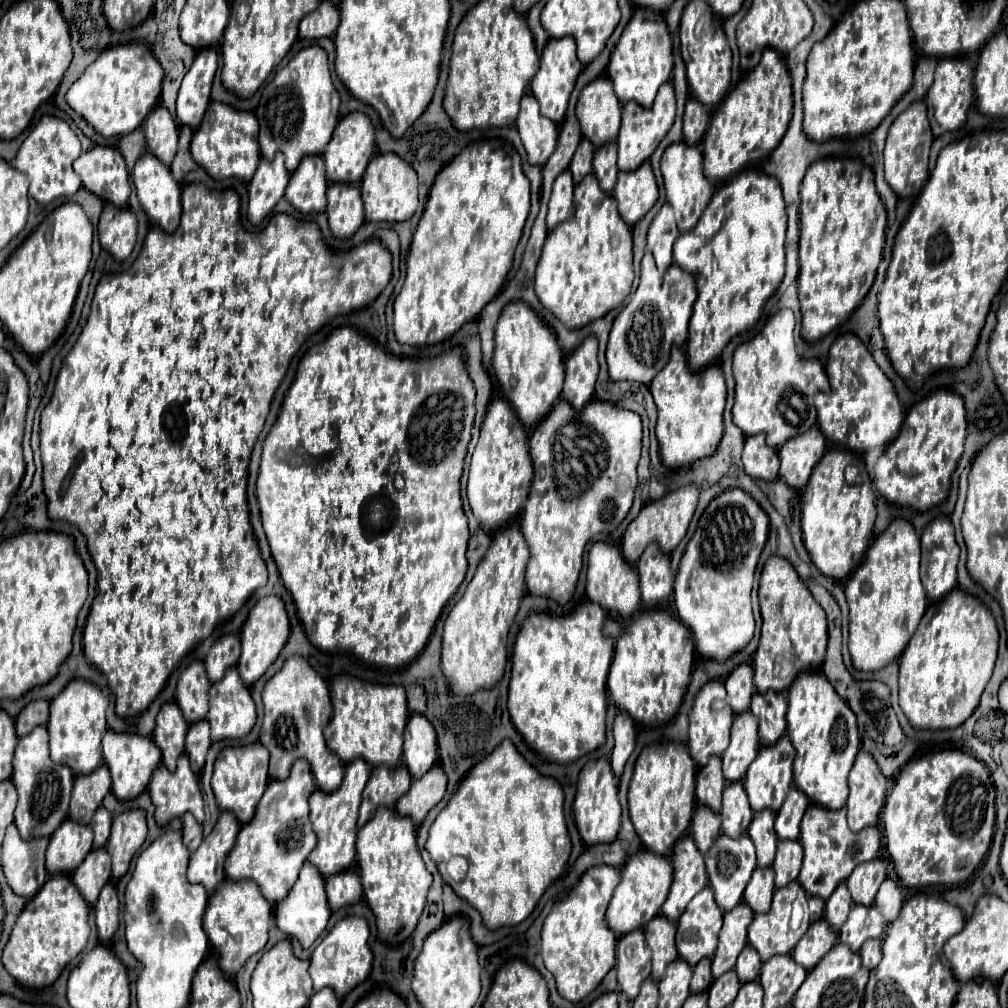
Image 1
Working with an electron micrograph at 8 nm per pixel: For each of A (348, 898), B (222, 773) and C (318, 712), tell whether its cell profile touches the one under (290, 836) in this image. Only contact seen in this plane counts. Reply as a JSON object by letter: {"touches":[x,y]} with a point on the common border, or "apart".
{"A":"apart","B":{"touches":[257,804]},"C":{"touches":[292,766]}}

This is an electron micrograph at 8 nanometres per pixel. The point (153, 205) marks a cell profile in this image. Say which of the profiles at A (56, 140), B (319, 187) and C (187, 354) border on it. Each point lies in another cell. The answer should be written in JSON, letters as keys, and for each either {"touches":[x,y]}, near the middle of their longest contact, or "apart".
{"A":"apart","B":"apart","C":{"touches":[179,219]}}

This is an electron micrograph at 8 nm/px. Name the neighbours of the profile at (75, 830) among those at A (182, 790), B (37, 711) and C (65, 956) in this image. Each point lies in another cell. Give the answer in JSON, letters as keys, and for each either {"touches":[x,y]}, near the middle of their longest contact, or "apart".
{"A":"apart","B":"apart","C":{"touches":[60,873]}}

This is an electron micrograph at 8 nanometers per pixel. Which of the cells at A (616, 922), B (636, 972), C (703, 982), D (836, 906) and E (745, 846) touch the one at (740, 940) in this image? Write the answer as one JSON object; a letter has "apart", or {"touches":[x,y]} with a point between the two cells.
{"A":"apart","B":"apart","C":{"touches":[711,969]},"D":"apart","E":{"touches":[733,908]}}

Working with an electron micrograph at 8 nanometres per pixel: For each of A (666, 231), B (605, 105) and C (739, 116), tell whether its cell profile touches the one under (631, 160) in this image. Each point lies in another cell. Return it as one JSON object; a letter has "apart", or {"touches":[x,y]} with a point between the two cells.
{"A":"apart","B":{"touches":[620,122]},"C":"apart"}

